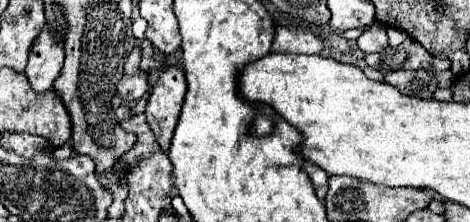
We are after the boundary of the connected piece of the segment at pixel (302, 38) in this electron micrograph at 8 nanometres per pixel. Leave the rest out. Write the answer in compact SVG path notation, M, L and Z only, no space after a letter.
M275 24L275 38L271 44L273 52L289 52L289 54L319 54L323 48L323 40L313 32L299 28L285 28Z

